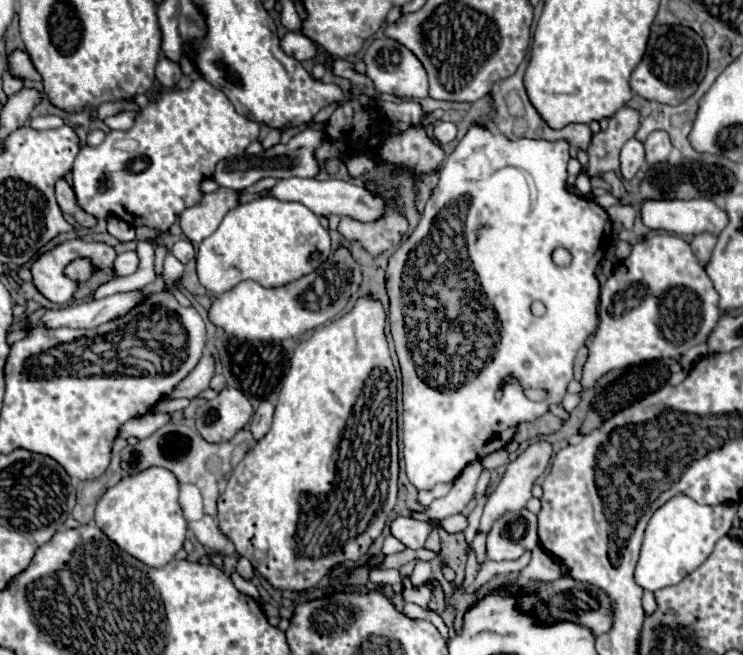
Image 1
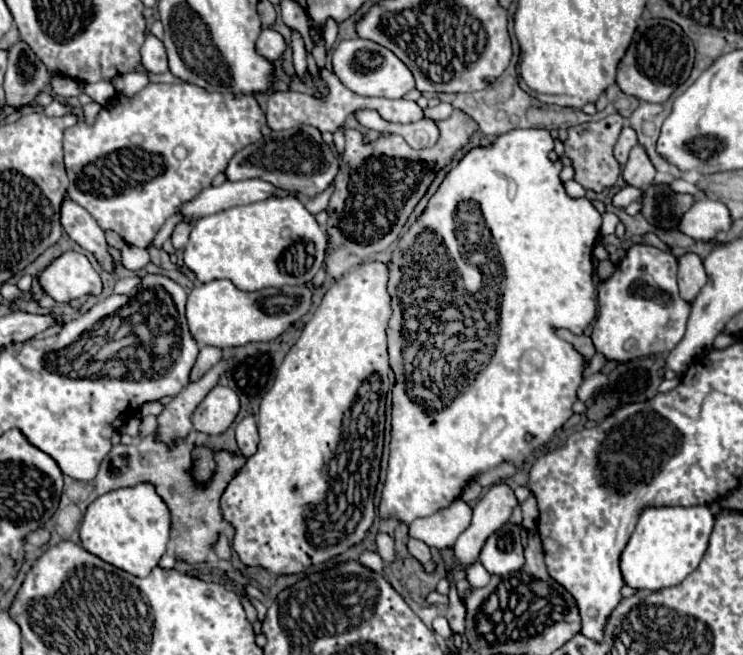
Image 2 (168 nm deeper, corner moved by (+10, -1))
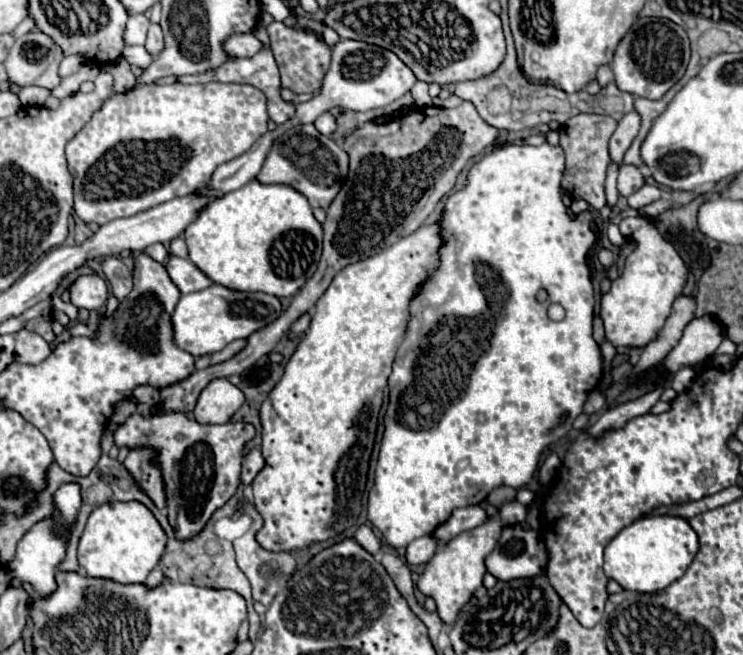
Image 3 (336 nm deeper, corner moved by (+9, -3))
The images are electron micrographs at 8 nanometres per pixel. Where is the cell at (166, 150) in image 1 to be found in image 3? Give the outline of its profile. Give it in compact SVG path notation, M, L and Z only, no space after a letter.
M150 83L112 95L66 145L68 171L74 177L74 211L84 223L106 225L202 189L218 165L244 155L266 133L266 119L266 95L256 87L238 83Z

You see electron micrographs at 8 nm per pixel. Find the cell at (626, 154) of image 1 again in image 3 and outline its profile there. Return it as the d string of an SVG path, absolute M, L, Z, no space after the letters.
M626 113L620 121L618 121L618 129L614 131L612 139L610 139L610 157L616 165L622 165L622 159L626 155L626 151L630 149L632 141L636 139L640 129L640 119L638 113Z

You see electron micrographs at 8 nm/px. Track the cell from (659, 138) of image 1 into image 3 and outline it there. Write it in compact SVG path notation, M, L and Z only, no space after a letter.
M620 165L620 171L618 171L618 191L620 191L620 195L628 197L630 193L638 191L642 185L646 185L646 179L644 179L640 167Z

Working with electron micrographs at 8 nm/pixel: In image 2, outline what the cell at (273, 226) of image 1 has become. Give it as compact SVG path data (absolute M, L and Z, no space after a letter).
M293 195L269 197L197 219L183 251L185 265L201 283L229 279L241 291L307 285L323 267L327 237L303 201Z

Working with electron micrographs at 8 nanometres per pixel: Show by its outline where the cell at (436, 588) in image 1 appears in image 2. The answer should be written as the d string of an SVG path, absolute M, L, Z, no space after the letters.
M438 617L432 623L432 629L441 639L448 639L453 635L446 618Z

